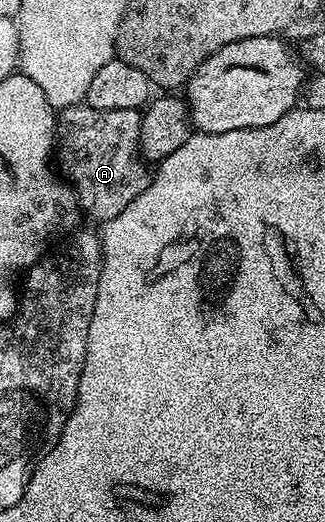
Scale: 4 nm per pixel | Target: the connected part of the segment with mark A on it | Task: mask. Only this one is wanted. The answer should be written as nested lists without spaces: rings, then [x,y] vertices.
[[[84,102],[58,113],[55,126],[58,167],[61,172],[63,167],[62,175],[69,181],[80,209],[86,215],[88,212],[96,222],[117,218],[117,214],[121,214],[121,210],[125,210],[125,206],[129,206],[129,202],[151,183],[152,173],[140,155],[140,130],[141,112],[138,108],[102,112]]]

